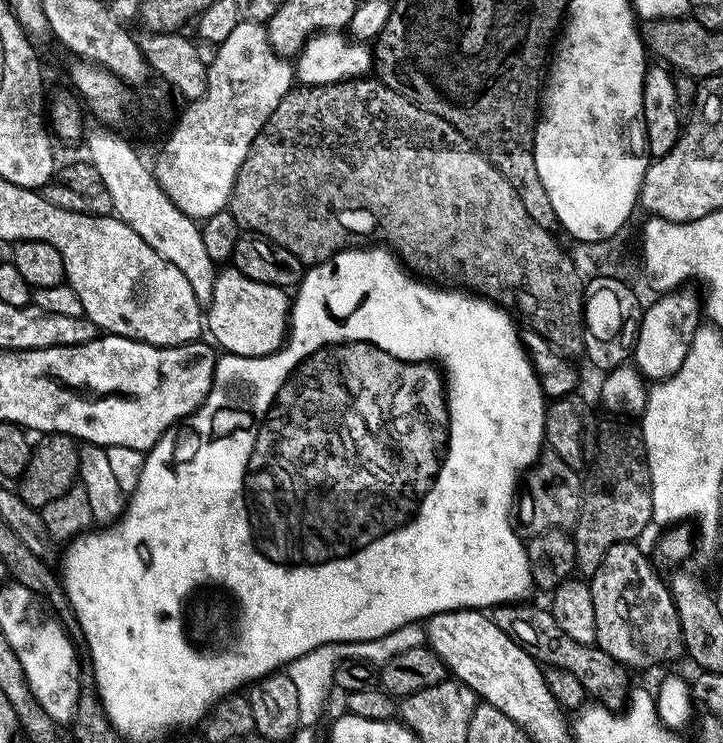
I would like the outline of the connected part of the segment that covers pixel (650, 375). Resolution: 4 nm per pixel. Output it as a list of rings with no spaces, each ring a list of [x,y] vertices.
[[[685,290],[670,291],[655,297],[652,308],[645,307],[640,318],[640,329],[636,335],[634,367],[648,382],[668,380],[686,362],[690,342],[702,327],[702,300]]]

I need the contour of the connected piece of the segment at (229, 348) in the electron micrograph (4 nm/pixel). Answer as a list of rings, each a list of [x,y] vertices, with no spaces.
[[[224,266],[216,273],[214,294],[206,305],[206,332],[225,353],[234,356],[268,356],[286,343],[290,327],[290,296],[285,289],[254,282],[238,269]]]

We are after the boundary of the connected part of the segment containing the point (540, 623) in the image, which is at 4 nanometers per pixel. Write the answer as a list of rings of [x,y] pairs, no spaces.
[[[513,602],[501,604],[491,609],[490,615],[498,626],[498,630],[506,630],[536,661],[548,668],[570,670],[578,682],[588,691],[589,697],[595,698],[605,708],[620,710],[630,699],[630,683],[628,684],[629,669],[599,646],[576,644],[574,638],[566,638],[562,626],[554,622],[551,611],[547,607],[535,608],[529,602]]]

